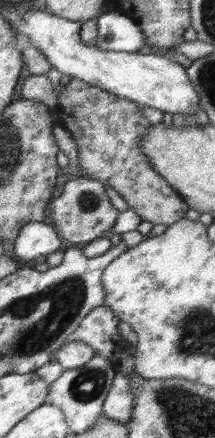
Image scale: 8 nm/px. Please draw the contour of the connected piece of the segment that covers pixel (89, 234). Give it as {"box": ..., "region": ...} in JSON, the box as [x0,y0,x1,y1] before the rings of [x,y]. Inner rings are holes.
{"box":[44,175,119,244],"region":[[[79,175],[67,181],[63,185],[63,192],[53,198],[50,213],[44,222],[53,225],[66,244],[89,243],[93,239],[111,235],[110,229],[119,217],[119,211],[115,211],[109,203],[103,184],[102,181]]]}

